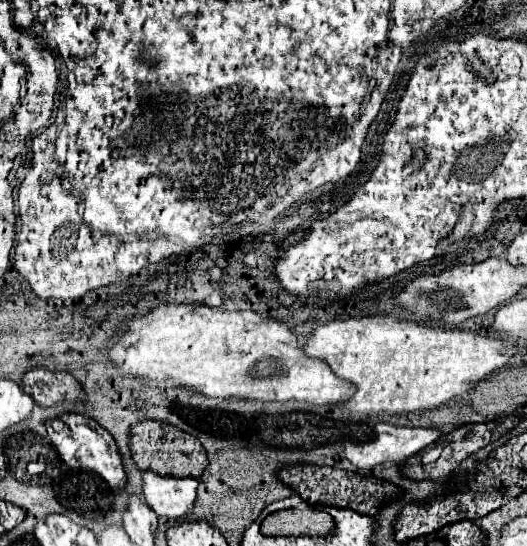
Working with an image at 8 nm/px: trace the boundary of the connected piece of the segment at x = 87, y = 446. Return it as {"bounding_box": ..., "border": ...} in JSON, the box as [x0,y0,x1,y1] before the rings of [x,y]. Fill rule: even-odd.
{"bounding_box":[47,415,127,491],"border":[[[63,415],[57,421],[49,421],[47,423],[47,431],[51,437],[51,443],[55,445],[55,449],[59,451],[61,459],[73,467],[73,469],[89,469],[99,473],[113,491],[123,491],[125,483],[127,483],[127,473],[123,469],[123,459],[121,453],[115,445],[115,441],[111,439],[109,443],[105,443],[105,429],[97,423],[93,423],[93,419],[83,417],[83,415]]]}

